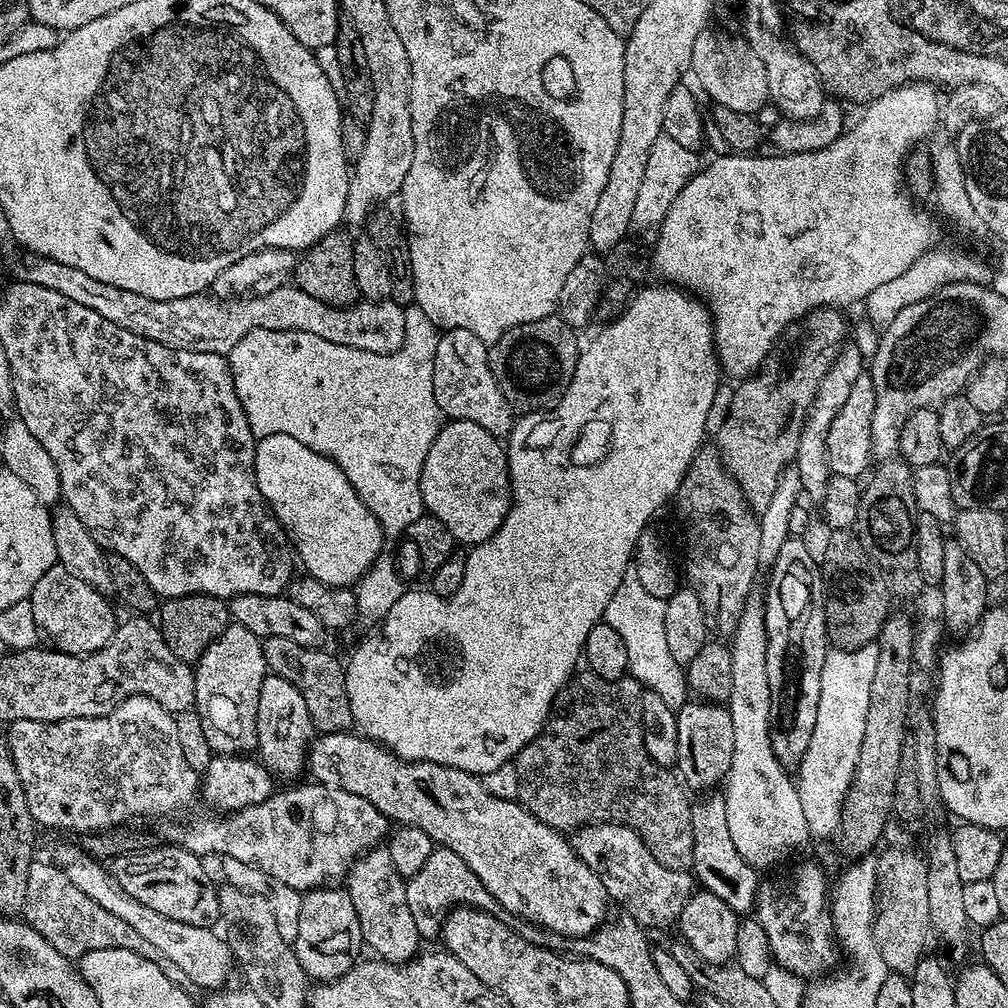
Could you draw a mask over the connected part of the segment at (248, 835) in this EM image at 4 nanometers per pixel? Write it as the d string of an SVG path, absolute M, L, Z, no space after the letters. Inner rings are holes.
M307 783L289 787L292 788L289 792L273 791L266 802L258 802L246 810L198 821L196 828L185 834L183 847L201 858L217 852L220 858L229 856L238 858L238 862L257 864L263 872L302 894L343 881L356 861L389 835L390 821L376 809L374 802L350 794L350 790Z

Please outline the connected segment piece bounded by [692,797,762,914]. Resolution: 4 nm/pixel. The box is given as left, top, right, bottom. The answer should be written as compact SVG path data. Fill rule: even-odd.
M710 798L704 802L697 801L692 807L692 829L694 830L693 861L714 872L709 878L709 891L722 898L737 914L745 914L755 907L762 886L759 871L749 864L735 849L727 827L726 803L721 798Z

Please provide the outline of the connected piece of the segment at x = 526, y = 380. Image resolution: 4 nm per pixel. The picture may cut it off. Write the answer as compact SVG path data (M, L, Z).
M555 315L509 328L498 341L500 360L512 383L510 400L517 413L539 412L560 403L574 378L582 351L582 343L576 336L579 336L577 329Z

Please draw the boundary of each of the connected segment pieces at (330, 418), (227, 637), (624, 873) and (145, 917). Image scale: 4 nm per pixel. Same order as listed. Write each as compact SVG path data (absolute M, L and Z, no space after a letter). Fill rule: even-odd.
M419 310L407 313L407 328L404 344L396 352L390 354L370 354L370 350L358 350L350 346L338 346L338 342L326 342L326 338L318 338L312 332L297 330L255 329L244 338L226 357L228 369L232 371L234 386L240 384L238 392L244 392L244 400L264 400L268 408L272 408L272 428L280 428L279 434L290 434L290 438L298 438L310 450L322 454L340 467L340 475L348 473L348 468L416 468L416 476L422 478L422 466L426 462L426 454L430 454L430 446L442 427L442 413L436 401L438 387L438 353L442 332L435 320Z
M231 623L220 637L214 641L207 650L199 657L195 668L195 698L197 703L203 704L204 701L213 702L213 707L224 706L224 700L239 699L240 705L246 700L258 700L261 696L262 682L268 675L265 666L264 648L261 639L250 632L241 624Z
M593 822L579 829L570 843L582 862L589 864L601 878L606 878L613 893L628 895L627 915L637 924L653 930L663 924L676 924L681 919L684 907L694 895L691 874L667 868L635 828L623 822Z
M66 850L62 854L62 861L60 861L61 867L65 869L65 872L67 874L67 877L70 878L70 882L74 884L78 888L78 890L82 891L82 894L87 894L89 895L90 898L93 898L94 902L99 904L100 906L105 907L106 910L110 911L112 914L115 914L118 916L118 918L122 919L122 922L127 922L133 929L137 932L140 932L142 936L145 936L145 939L148 939L149 943L153 943L155 947L157 947L158 951L162 954L166 954L166 958L171 958L175 964L182 969L183 972L185 972L188 977L190 977L190 982L194 982L197 986L201 988L201 990L219 990L225 985L229 983L228 980L232 976L232 970L234 974L234 961L232 957L232 952L228 948L228 944L225 940L225 937L223 935L218 934L218 936L215 936L214 933L212 933L213 929L211 927L205 926L203 924L191 924L190 922L178 922L174 918L166 918L166 914L159 914L155 910L151 910L149 906L146 906L146 904L142 904L138 902L138 900L132 899L124 890L120 888L120 886L112 879L111 873L104 867L104 869L99 865L101 864L97 859L94 859L93 857L89 856L87 853L78 853L72 851L72 850Z

